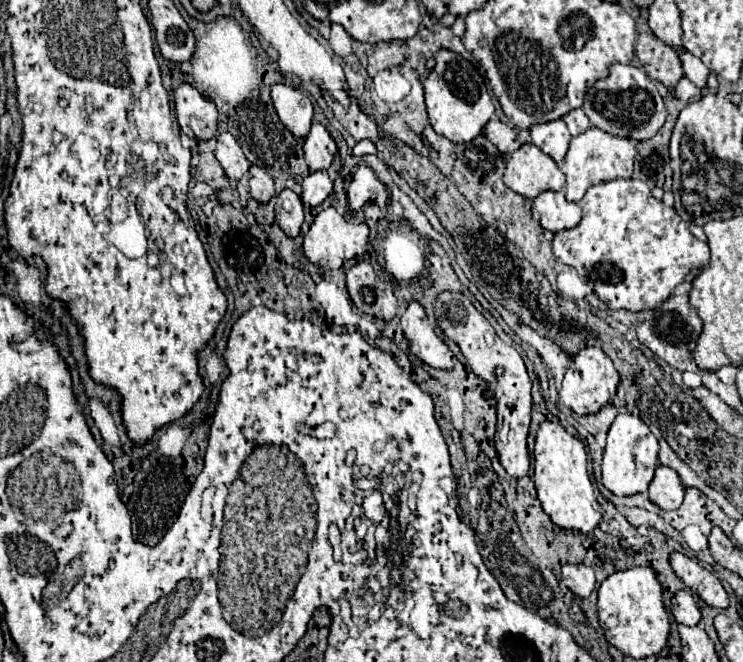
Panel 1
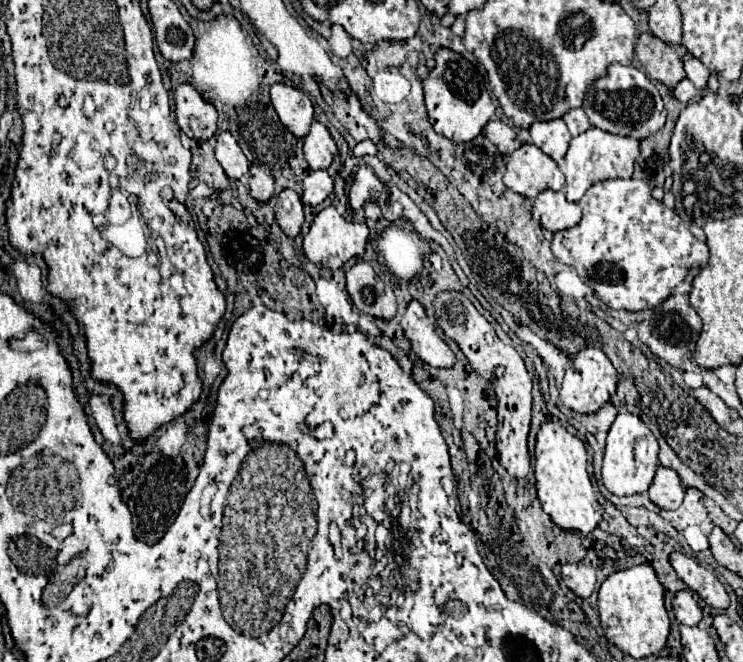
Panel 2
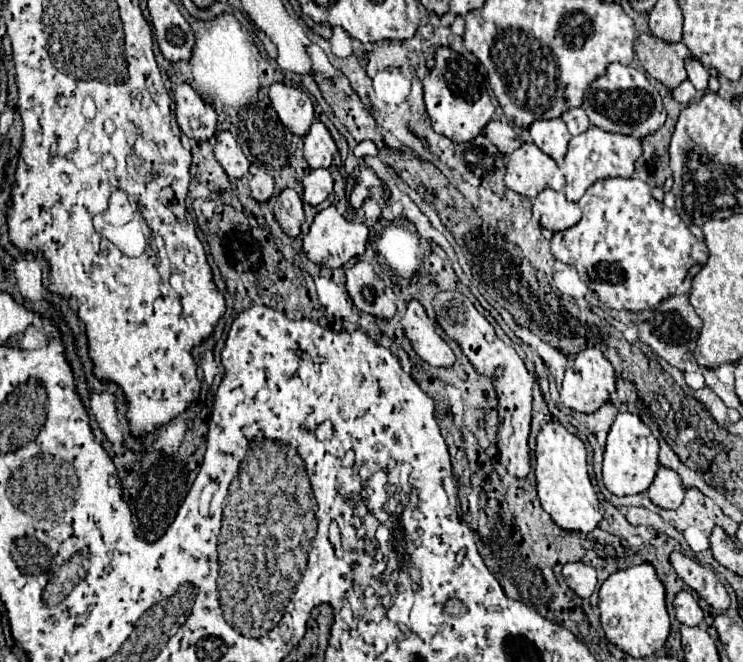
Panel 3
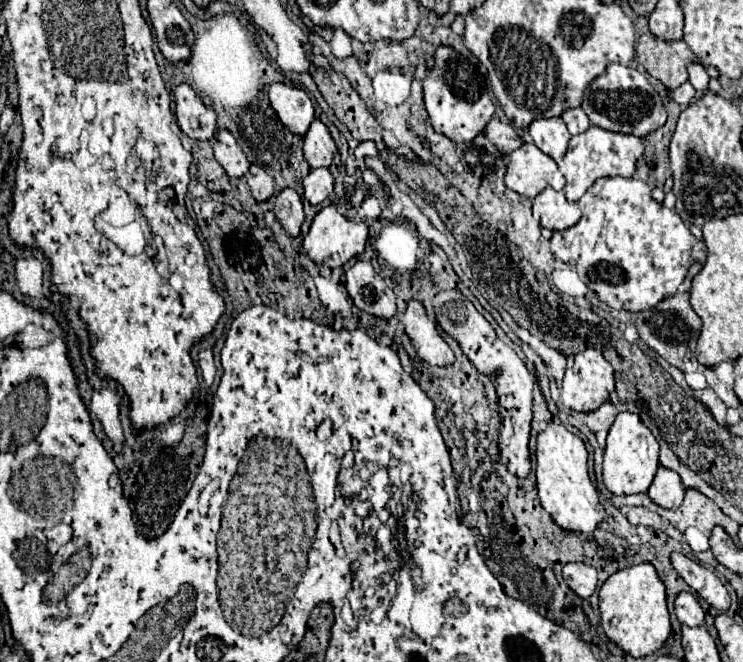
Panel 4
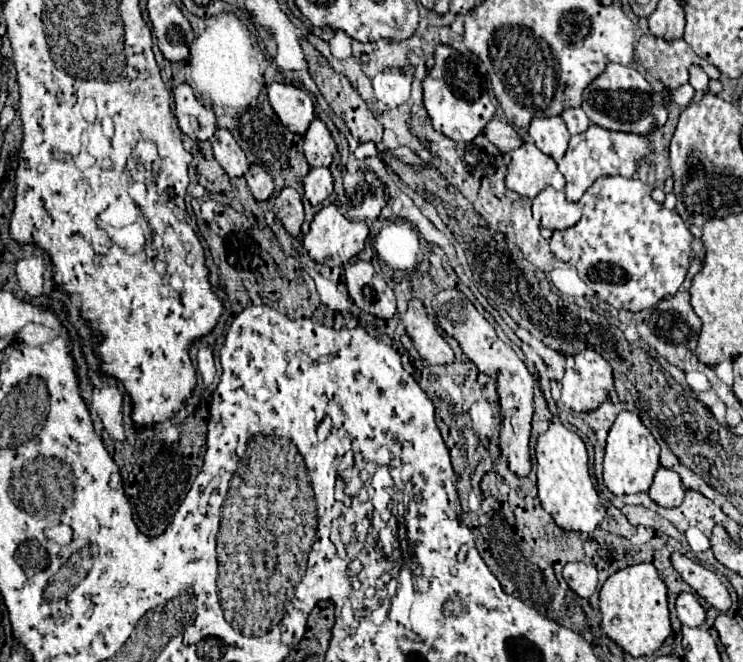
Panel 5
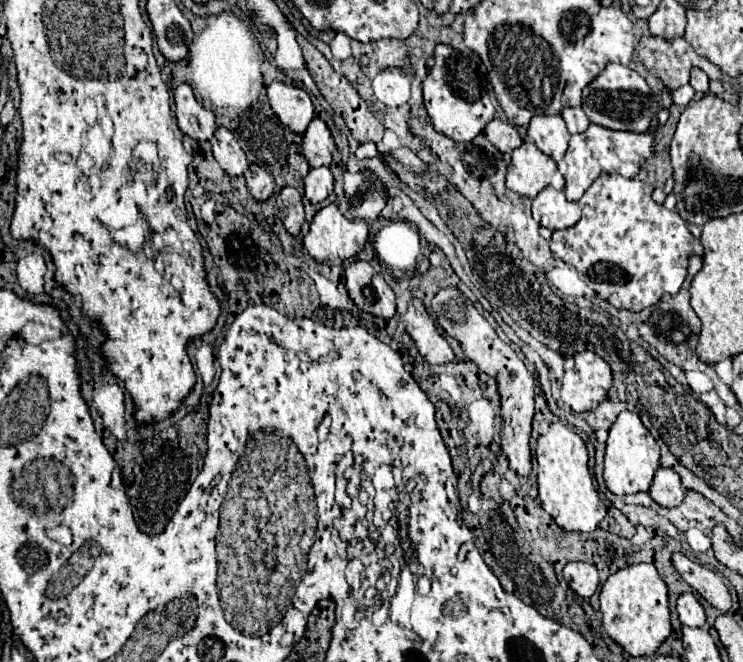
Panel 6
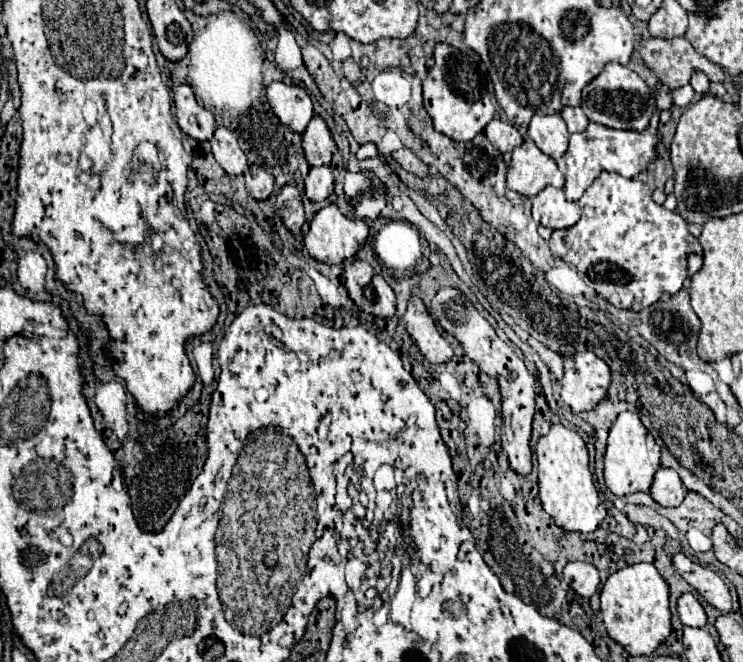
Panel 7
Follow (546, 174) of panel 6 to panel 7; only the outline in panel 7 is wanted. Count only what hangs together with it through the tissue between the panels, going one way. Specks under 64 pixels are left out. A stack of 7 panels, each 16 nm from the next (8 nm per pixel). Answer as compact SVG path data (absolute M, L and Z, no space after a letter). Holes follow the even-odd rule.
M524 140L510 152L508 164L508 188L534 198L540 190L550 185L562 189L565 177L556 162L544 154L532 140Z

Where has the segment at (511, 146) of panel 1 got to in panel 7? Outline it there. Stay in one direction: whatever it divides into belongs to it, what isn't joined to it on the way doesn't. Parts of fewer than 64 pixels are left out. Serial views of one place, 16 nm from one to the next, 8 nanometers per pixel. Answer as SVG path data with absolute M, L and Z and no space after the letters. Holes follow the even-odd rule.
M492 120L486 128L484 128L484 134L486 138L490 140L490 144L500 150L500 152L510 152L514 150L516 146L522 144L522 136L518 134L518 130L508 124L508 122L502 122L502 120Z

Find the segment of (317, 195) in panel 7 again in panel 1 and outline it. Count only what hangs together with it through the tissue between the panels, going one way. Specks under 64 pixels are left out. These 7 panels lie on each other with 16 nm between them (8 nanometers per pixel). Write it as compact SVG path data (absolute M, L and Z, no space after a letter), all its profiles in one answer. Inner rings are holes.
M326 170L310 172L302 184L302 202L306 206L318 206L330 196L330 192L332 192L332 180L328 172Z

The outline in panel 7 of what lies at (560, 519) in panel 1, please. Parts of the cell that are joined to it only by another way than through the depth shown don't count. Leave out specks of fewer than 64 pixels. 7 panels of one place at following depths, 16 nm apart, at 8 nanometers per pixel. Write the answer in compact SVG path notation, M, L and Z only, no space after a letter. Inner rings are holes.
M552 424L550 432L538 440L536 446L538 460L538 484L540 500L544 510L556 520L556 524L568 532L594 532L606 518L606 506L598 496L590 468L588 468L588 448L584 438L564 424Z

